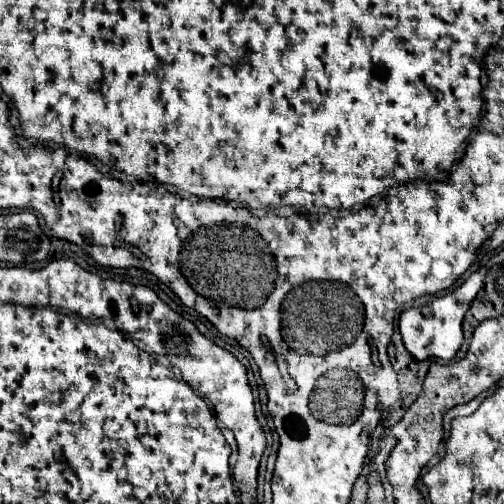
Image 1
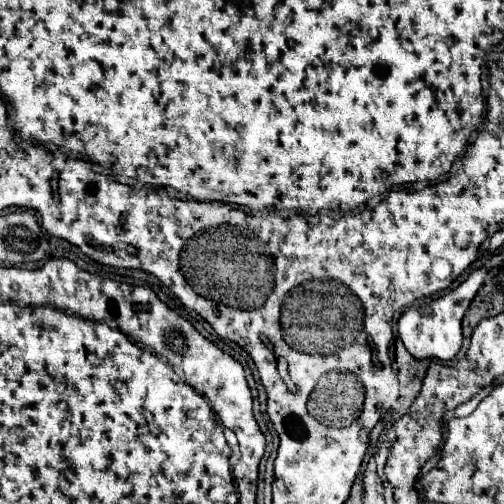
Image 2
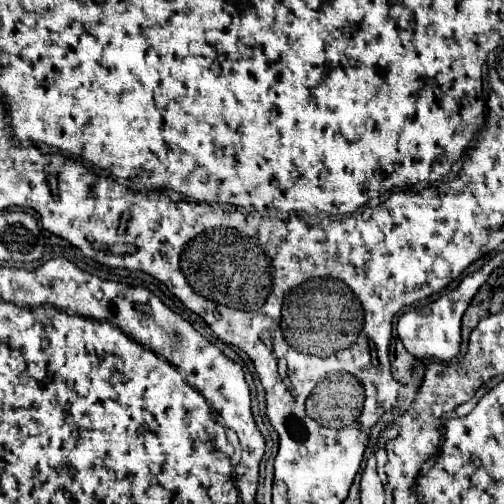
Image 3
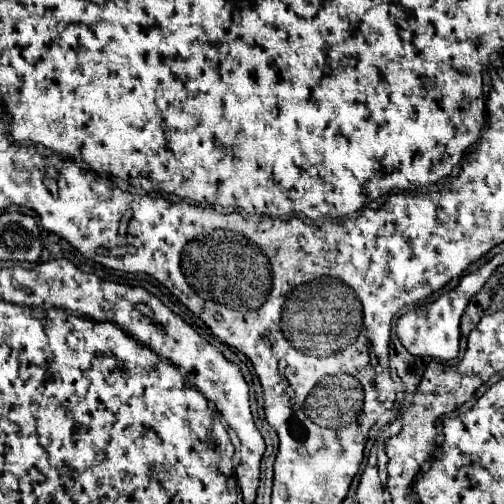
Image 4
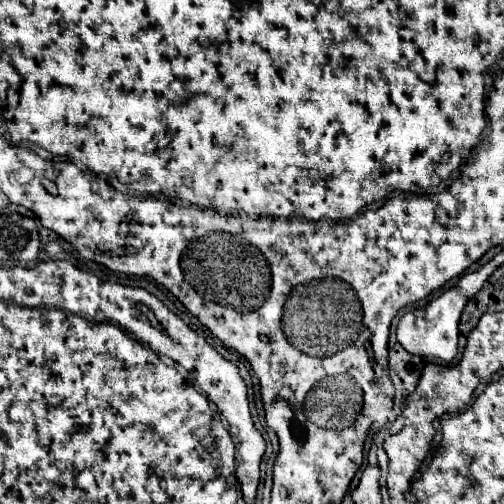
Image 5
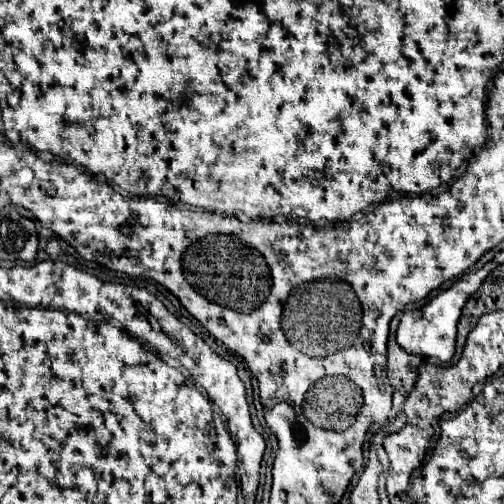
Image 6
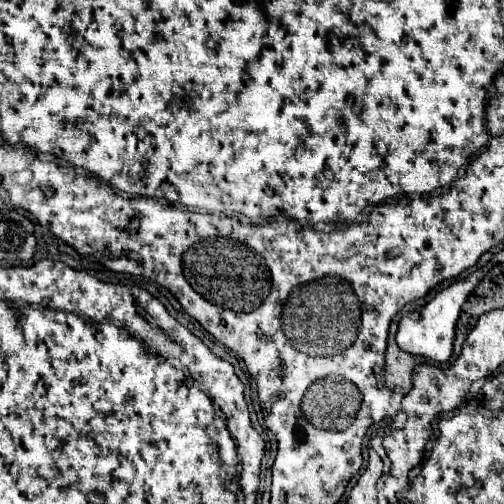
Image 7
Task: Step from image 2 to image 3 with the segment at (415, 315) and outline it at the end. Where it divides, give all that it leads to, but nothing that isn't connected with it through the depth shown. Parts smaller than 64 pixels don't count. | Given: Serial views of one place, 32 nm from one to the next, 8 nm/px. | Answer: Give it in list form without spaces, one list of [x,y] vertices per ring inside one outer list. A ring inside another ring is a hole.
[[[488,262],[484,264],[480,270],[468,274],[458,288],[442,294],[438,300],[430,302],[422,312],[418,310],[408,310],[406,314],[402,314],[398,318],[396,324],[396,332],[398,338],[402,340],[402,344],[406,346],[406,350],[416,356],[416,358],[438,358],[438,360],[452,360],[458,356],[460,352],[460,318],[466,312],[470,300],[474,298],[474,294],[480,290],[480,286],[488,280],[492,268],[496,264]]]

